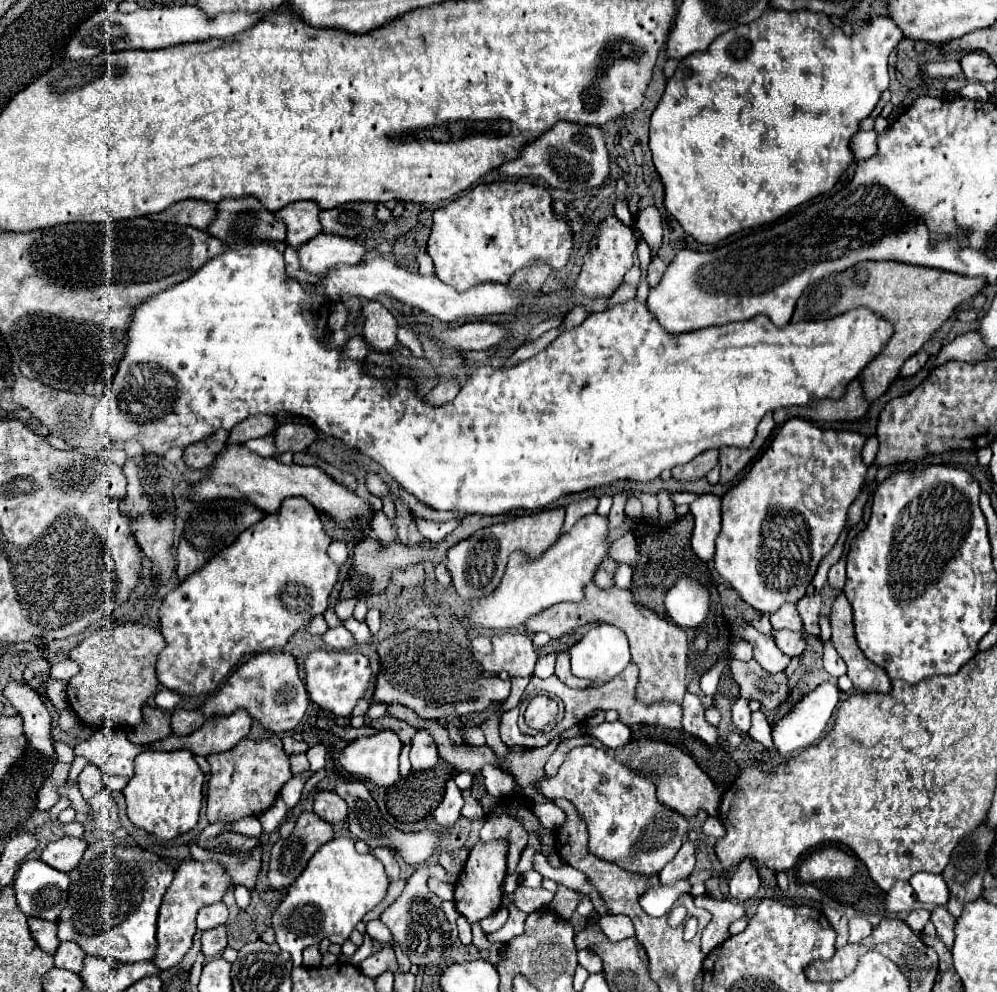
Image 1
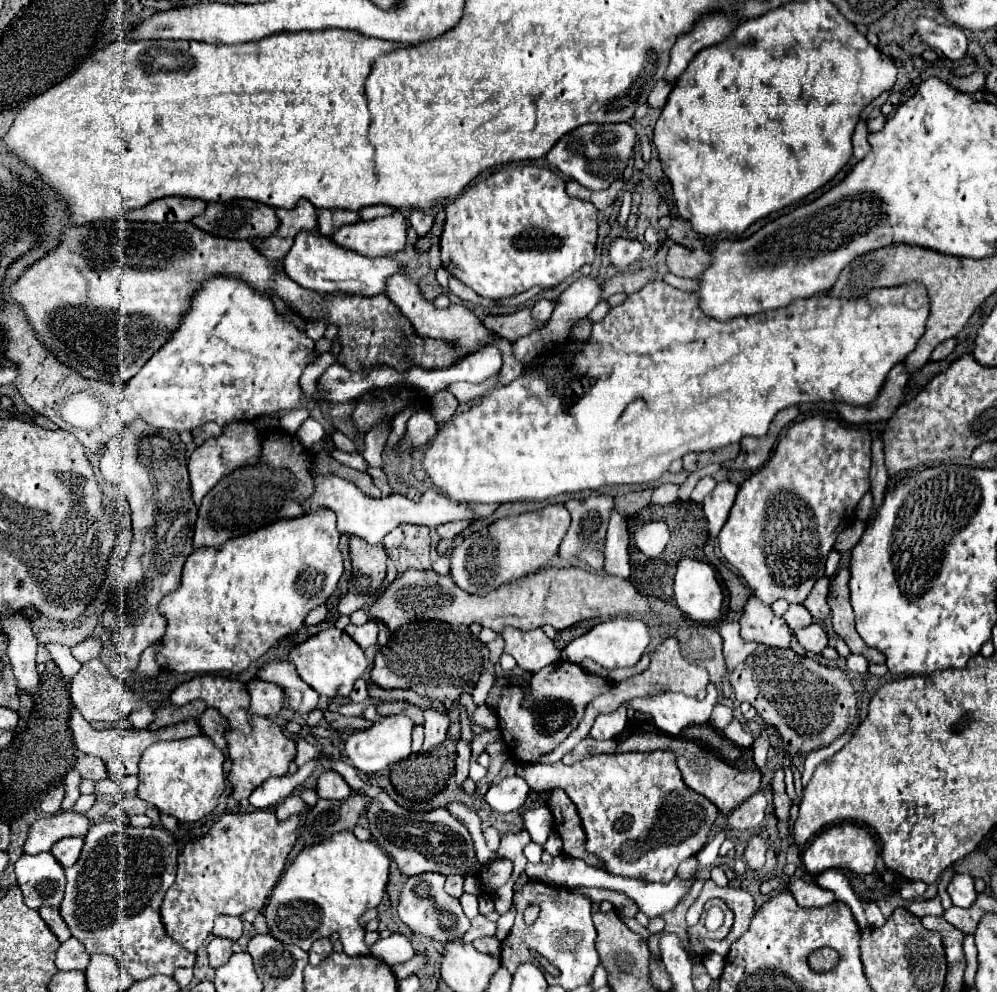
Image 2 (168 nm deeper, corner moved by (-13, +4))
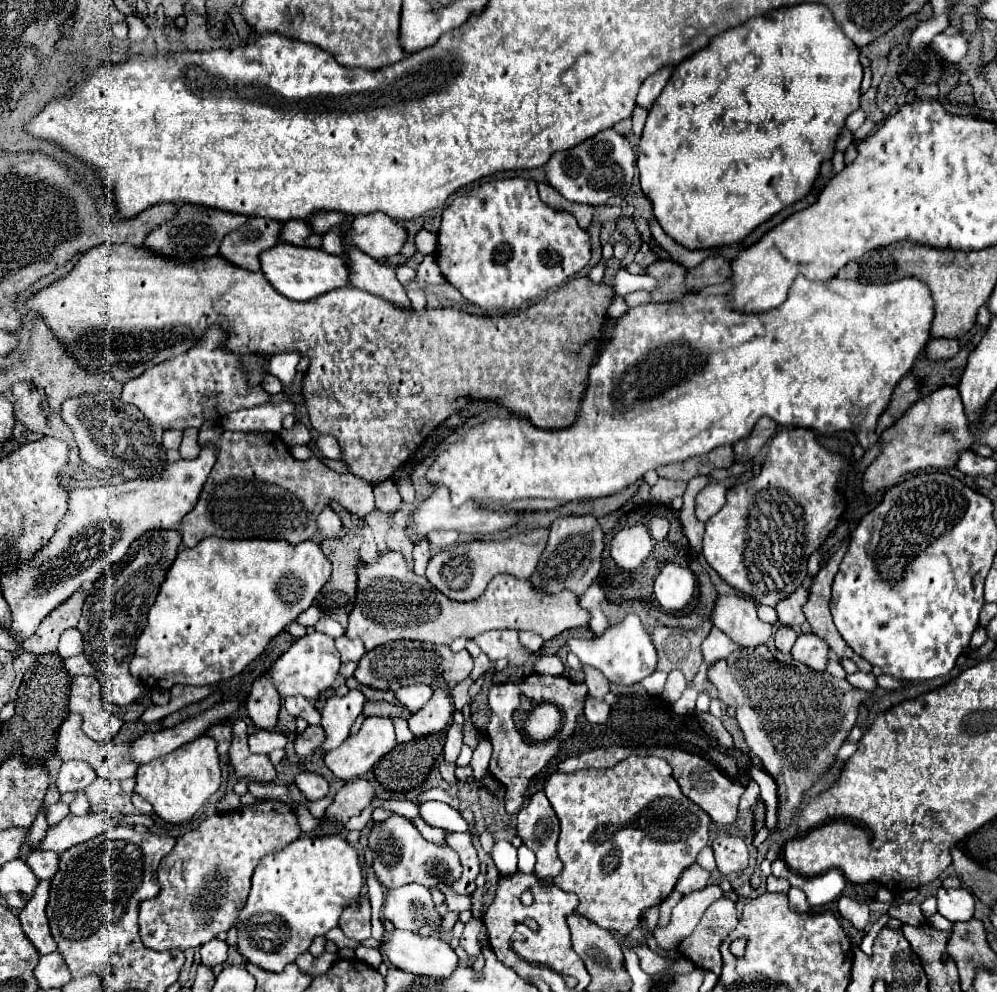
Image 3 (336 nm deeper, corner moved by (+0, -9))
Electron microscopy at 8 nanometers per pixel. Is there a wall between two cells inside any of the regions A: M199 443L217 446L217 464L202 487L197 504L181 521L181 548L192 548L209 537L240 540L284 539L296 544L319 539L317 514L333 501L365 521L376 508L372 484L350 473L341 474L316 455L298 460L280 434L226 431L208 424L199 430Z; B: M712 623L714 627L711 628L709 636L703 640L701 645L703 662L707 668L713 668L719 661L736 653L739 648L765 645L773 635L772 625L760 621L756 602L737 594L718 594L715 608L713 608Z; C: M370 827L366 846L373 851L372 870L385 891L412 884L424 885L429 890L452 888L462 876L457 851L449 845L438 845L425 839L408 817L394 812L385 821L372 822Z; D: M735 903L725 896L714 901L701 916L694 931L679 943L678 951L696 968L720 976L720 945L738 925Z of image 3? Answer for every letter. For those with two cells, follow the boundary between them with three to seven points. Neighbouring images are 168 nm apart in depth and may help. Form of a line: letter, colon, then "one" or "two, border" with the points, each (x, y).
A: one
B: two, border (714, 627), (716, 626), (739, 647)
C: one
D: one

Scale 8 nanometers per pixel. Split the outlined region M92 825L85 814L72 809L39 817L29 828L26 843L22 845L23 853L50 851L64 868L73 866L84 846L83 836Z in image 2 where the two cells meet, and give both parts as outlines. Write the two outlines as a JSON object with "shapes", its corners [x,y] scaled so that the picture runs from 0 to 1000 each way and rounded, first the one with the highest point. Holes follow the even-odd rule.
{"shapes":[[[[72,816],[39,824],[29,835],[26,850],[22,852],[23,860],[49,859],[53,851],[62,845],[86,843],[92,832],[93,830],[87,827],[85,821]]],[[[66,844],[53,851],[52,856],[49,858],[56,864],[56,868],[61,873],[68,875],[73,873],[80,864],[82,853],[84,853],[83,844]]]]}

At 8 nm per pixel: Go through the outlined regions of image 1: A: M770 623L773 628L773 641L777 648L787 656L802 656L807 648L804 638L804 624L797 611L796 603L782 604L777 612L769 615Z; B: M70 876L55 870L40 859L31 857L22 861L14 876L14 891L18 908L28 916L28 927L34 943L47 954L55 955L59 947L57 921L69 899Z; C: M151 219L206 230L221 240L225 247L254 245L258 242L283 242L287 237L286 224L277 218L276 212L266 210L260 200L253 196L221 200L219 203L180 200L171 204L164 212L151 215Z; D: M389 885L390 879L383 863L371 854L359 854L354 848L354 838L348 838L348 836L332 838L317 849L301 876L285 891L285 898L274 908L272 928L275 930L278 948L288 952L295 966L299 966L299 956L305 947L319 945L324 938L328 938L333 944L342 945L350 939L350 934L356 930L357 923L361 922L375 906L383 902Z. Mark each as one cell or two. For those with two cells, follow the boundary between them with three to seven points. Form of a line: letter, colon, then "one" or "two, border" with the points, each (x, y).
A: two, border (774, 631), (790, 629), (802, 632)
B: two, border (28, 917), (40, 917), (55, 922)
C: two, border (216, 203), (215, 216), (206, 230)
D: one

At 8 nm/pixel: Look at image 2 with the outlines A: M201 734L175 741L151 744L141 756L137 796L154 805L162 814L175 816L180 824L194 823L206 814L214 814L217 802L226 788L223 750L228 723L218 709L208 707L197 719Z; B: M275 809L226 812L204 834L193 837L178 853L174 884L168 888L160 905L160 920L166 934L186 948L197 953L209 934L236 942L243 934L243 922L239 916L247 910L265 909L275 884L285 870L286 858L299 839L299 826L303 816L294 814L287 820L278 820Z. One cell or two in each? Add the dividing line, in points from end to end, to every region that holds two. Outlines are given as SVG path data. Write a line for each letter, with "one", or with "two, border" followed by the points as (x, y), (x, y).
A: two, border (201, 733), (205, 733), (222, 750)
B: two, border (238, 917), (235, 915), (218, 915), (212, 924), (212, 932)

